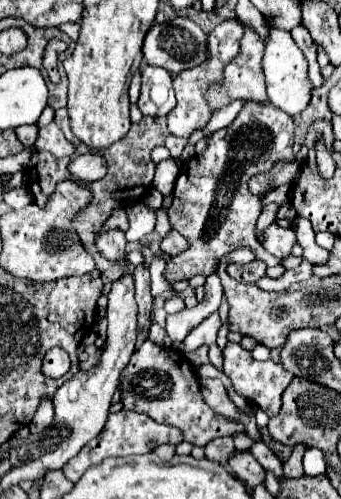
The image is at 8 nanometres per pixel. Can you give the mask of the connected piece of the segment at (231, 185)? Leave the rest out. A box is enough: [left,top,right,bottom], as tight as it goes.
[164,102,294,284]

